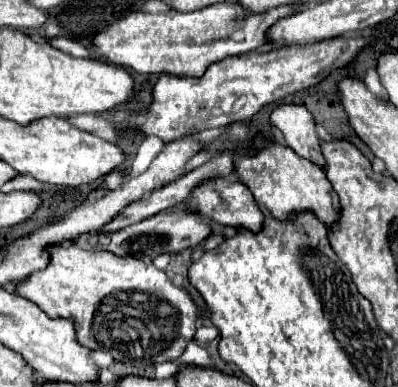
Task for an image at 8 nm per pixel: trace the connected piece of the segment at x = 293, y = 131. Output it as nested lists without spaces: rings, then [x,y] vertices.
[[[277,104],[271,112],[271,124],[279,128],[285,136],[285,142],[301,156],[307,158],[321,168],[325,166],[319,142],[321,138],[315,132],[315,120],[305,110],[305,106],[297,104]]]

